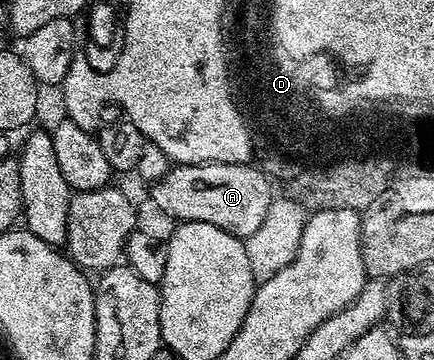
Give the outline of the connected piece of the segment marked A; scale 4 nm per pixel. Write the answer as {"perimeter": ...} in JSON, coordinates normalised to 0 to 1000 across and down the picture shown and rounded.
{"perimeter":[[[454,453],[394,461],[392,478],[343,522],[355,564],[401,614],[470,614],[565,669],[599,636],[627,550],[624,500],[608,481],[567,472],[567,453]]]}

